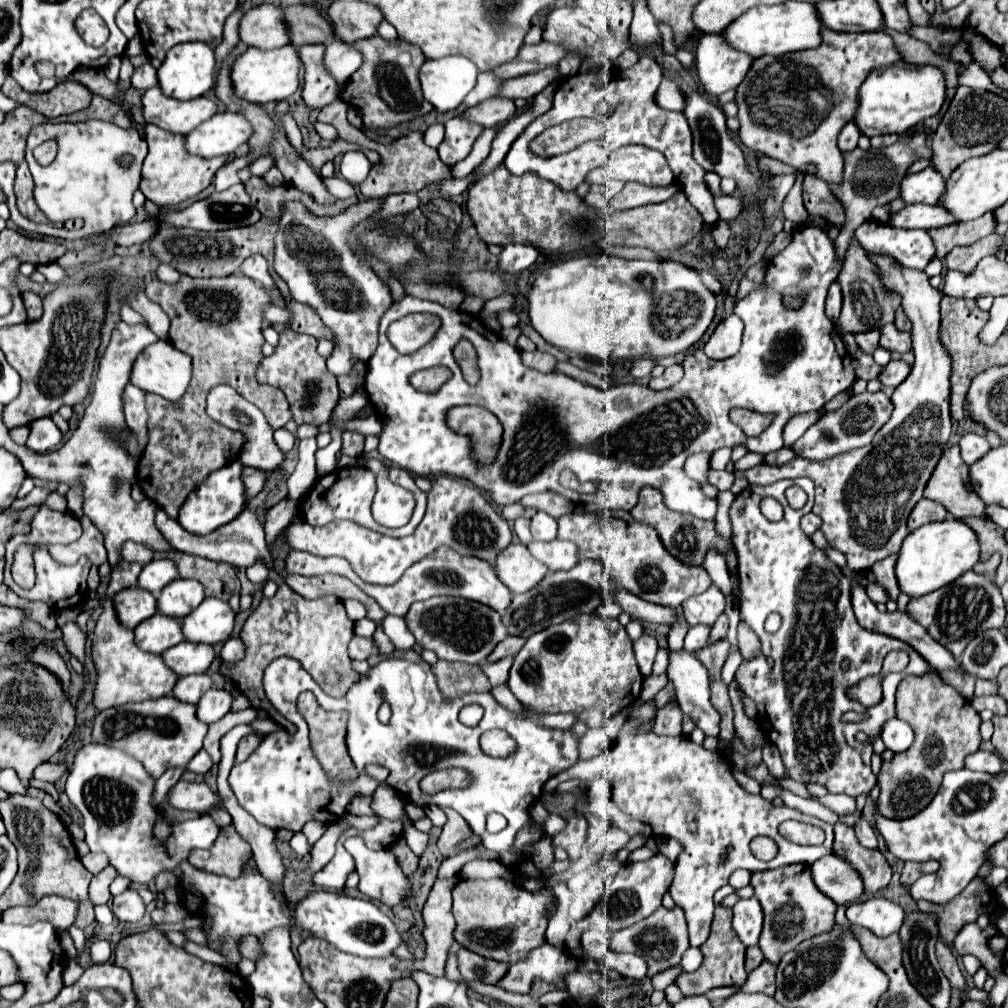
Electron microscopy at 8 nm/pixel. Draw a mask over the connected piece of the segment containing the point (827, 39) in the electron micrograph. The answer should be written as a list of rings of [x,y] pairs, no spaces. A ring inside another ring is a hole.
[[[830,28],[822,30],[822,44],[804,52],[790,52],[788,56],[762,56],[756,58],[746,78],[736,88],[738,120],[740,120],[740,140],[754,152],[762,152],[784,164],[800,170],[808,170],[826,182],[840,182],[842,178],[842,154],[836,146],[836,136],[844,124],[848,124],[858,108],[858,90],[866,76],[882,66],[900,62],[900,50],[896,48],[888,32],[864,32],[846,34]]]

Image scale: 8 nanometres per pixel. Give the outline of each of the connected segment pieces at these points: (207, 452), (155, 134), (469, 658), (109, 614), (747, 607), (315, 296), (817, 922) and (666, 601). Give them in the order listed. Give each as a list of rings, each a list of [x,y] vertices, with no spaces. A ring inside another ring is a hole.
[[[182,274],[176,284],[152,280],[144,292],[170,316],[172,326],[168,338],[172,346],[190,354],[194,364],[190,388],[180,402],[168,402],[156,394],[148,394],[146,408],[150,414],[150,442],[138,462],[136,474],[144,494],[162,506],[168,516],[176,518],[188,494],[194,492],[208,474],[236,462],[240,448],[244,446],[242,432],[224,428],[206,414],[204,404],[212,386],[232,384],[236,392],[264,412],[274,430],[282,428],[292,418],[292,412],[280,388],[272,388],[270,384],[260,384],[256,380],[256,368],[264,360],[264,308],[272,306],[272,298],[264,288],[240,274],[232,274],[228,278],[192,278]]]
[[[146,124],[144,132],[148,142],[148,156],[142,166],[140,190],[156,206],[176,206],[188,198],[194,198],[198,192],[210,186],[216,170],[228,160],[226,156],[202,158],[196,154],[188,154],[184,148],[184,136],[156,128],[154,124]]]
[[[436,596],[412,604],[406,614],[406,624],[414,634],[416,642],[422,648],[436,652],[440,660],[478,664],[480,660],[488,658],[488,646],[494,644],[494,632],[496,628],[500,628],[502,616],[480,602],[452,596]]]
[[[112,598],[102,600],[102,614],[98,618],[92,642],[92,658],[98,672],[98,682],[94,690],[94,704],[98,710],[106,710],[112,706],[122,706],[134,700],[152,700],[168,696],[178,680],[176,672],[172,672],[162,656],[144,652],[134,642],[134,632],[124,628],[116,616]]]
[[[796,478],[796,480],[778,480],[768,486],[746,486],[734,500],[730,508],[730,518],[732,518],[732,538],[734,538],[734,548],[738,554],[738,578],[740,578],[740,588],[742,588],[742,600],[740,600],[740,618],[752,626],[752,630],[758,634],[762,642],[762,656],[752,660],[752,662],[742,662],[736,678],[742,686],[742,690],[756,702],[758,706],[758,724],[766,738],[780,750],[782,762],[788,770],[788,774],[798,780],[798,782],[818,782],[826,786],[834,794],[848,794],[848,796],[860,796],[862,792],[870,792],[876,778],[870,770],[870,758],[872,758],[872,744],[874,738],[880,736],[880,728],[888,720],[896,716],[894,708],[894,692],[900,680],[908,674],[924,674],[932,672],[934,668],[920,656],[916,654],[914,648],[908,648],[908,644],[884,636],[880,632],[868,632],[864,630],[850,604],[850,580],[842,574],[842,570],[830,562],[830,558],[818,550],[812,540],[802,532],[800,521],[802,516],[812,511],[814,504],[814,484],[812,480],[806,478]],[[788,486],[800,486],[808,494],[808,502],[799,510],[792,510],[784,498],[784,490]],[[764,498],[774,498],[784,506],[784,516],[780,522],[770,522],[762,512],[760,512],[760,502]],[[778,612],[782,616],[782,626],[778,632],[770,634],[764,630],[764,622],[768,614]],[[890,650],[906,650],[910,656],[910,664],[898,672],[898,674],[886,674],[882,678],[882,692],[884,698],[878,706],[866,708],[858,700],[852,700],[846,690],[856,686],[860,680],[868,676],[878,676],[882,670],[882,660]],[[848,658],[850,668],[844,672],[840,668],[840,662]],[[854,710],[868,714],[868,720],[864,722],[840,722],[840,714]],[[864,732],[868,736],[866,742],[858,742],[856,734]]]
[[[366,200],[352,206],[342,216],[318,218],[300,202],[288,202],[280,218],[274,270],[288,284],[294,300],[312,306],[324,326],[334,334],[336,346],[326,360],[327,368],[334,376],[346,376],[358,362],[372,358],[378,346],[380,318],[392,304],[388,286],[376,276],[366,258],[348,242],[348,236],[356,230],[356,226],[380,208],[380,204],[382,200]]]
[[[790,864],[776,870],[754,872],[750,884],[754,884],[754,896],[760,900],[764,910],[764,930],[758,946],[764,952],[766,960],[778,964],[780,954],[786,954],[802,940],[820,932],[828,932],[832,928],[836,904],[832,904],[832,900],[828,900],[814,886],[810,868],[806,868],[804,864]]]
[[[570,512],[558,518],[558,538],[572,540],[584,558],[594,558],[594,554],[600,552],[600,560],[612,580],[652,604],[676,608],[686,598],[704,592],[712,584],[702,566],[680,564],[680,560],[676,560],[664,544],[660,544],[660,536],[656,536],[656,530],[650,524],[640,524],[632,518],[602,518],[598,514]]]

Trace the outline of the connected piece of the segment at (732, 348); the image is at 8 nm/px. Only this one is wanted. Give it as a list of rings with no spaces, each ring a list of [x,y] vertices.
[[[728,316],[726,320],[722,320],[716,326],[710,340],[704,344],[706,356],[714,360],[724,360],[734,356],[742,344],[742,328],[744,324],[738,316]]]

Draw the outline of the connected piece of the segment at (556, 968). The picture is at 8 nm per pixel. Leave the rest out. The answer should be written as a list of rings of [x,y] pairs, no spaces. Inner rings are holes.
[[[544,942],[534,948],[534,952],[530,952],[524,960],[512,964],[498,986],[506,992],[530,994],[534,978],[540,978],[556,984],[560,990],[565,990],[564,976],[572,970],[576,970],[576,958],[566,950]]]

